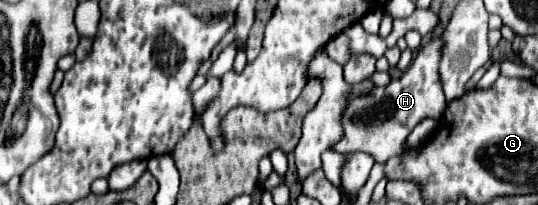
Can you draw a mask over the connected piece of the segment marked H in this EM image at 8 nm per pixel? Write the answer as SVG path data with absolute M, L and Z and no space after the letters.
M439 38L425 44L417 52L413 64L405 70L405 74L391 80L389 86L373 88L367 94L349 96L347 106L341 112L343 138L337 144L333 144L333 150L341 154L367 152L369 156L373 156L375 162L383 162L403 152L407 134L423 118L433 118L435 122L439 122L443 118L443 108L447 108L441 82L439 82L439 72L437 72L441 46L443 42Z

